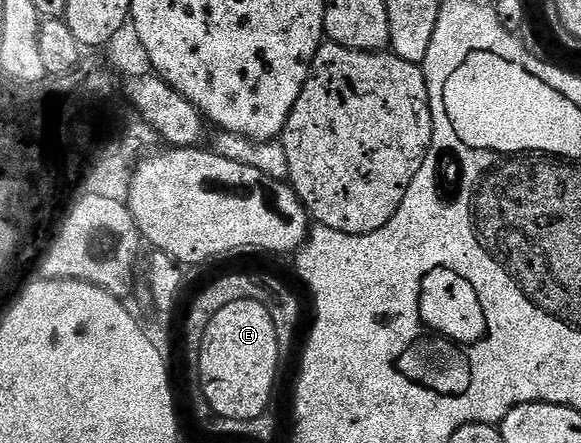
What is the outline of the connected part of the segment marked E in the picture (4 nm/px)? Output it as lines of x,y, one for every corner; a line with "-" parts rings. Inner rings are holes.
235,300
227,308
215,312
215,320
207,324
207,332
201,338
201,350
195,357
197,374
201,377
199,389
212,413
218,419
255,421
269,410
273,398
273,385
279,377
281,365
280,346
276,340
275,326
267,307
255,300

